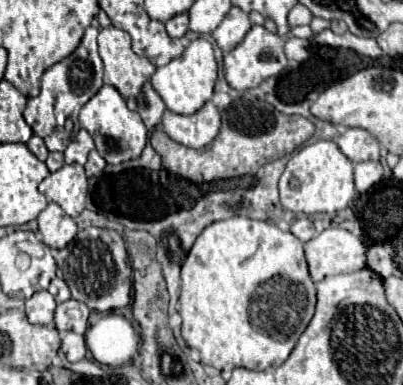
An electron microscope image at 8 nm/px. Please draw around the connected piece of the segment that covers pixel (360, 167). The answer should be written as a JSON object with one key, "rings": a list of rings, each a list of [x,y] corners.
{"rings":[[[379,161],[375,163],[357,163],[355,165],[355,189],[359,193],[369,191],[375,183],[379,183],[383,177],[383,169]]]}

